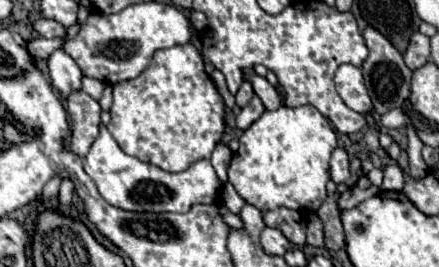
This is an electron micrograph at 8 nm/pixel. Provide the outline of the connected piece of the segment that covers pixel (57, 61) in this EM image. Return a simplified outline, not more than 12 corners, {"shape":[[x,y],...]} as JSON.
{"shape":[[63,50],[48,58],[51,84],[67,98],[81,88],[81,70]]}

